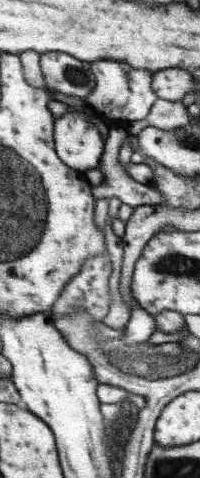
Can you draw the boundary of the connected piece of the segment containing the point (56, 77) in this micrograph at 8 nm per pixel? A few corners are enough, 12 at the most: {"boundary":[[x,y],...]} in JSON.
{"boundary":[[41,54],[50,89],[85,99],[97,88],[92,63]]}

